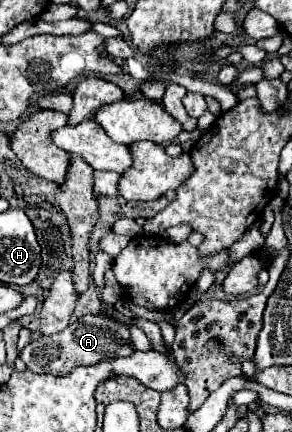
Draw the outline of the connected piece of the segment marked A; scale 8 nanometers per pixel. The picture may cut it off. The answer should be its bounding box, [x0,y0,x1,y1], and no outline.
[21,315,135,375]

